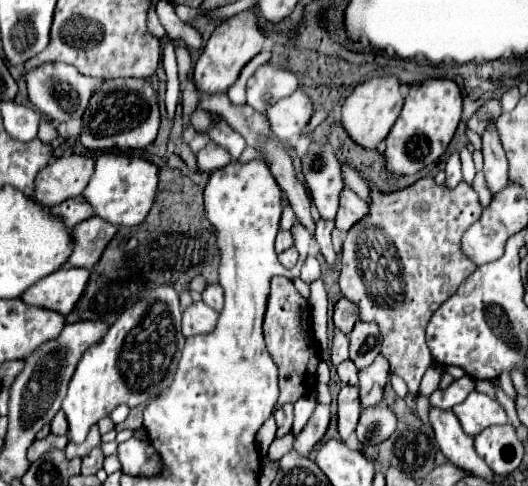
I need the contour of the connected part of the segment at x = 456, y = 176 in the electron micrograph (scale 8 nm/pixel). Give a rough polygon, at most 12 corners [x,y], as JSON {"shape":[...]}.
{"shape":[[458,152],[446,164],[446,188],[462,182]]}

